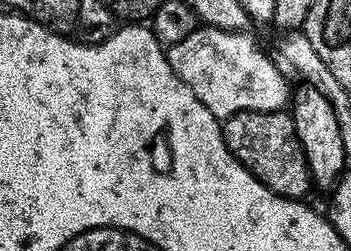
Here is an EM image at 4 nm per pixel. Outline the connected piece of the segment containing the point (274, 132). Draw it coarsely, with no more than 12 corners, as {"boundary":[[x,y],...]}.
{"boundary":[[237,111],[228,149],[288,199],[313,182],[292,116]]}

